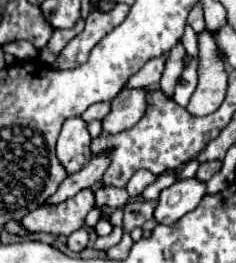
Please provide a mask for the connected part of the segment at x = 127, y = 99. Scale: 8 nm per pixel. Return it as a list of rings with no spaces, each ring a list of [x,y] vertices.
[[[123,89],[113,101],[109,115],[101,121],[103,131],[113,135],[137,125],[145,115],[145,89]]]

